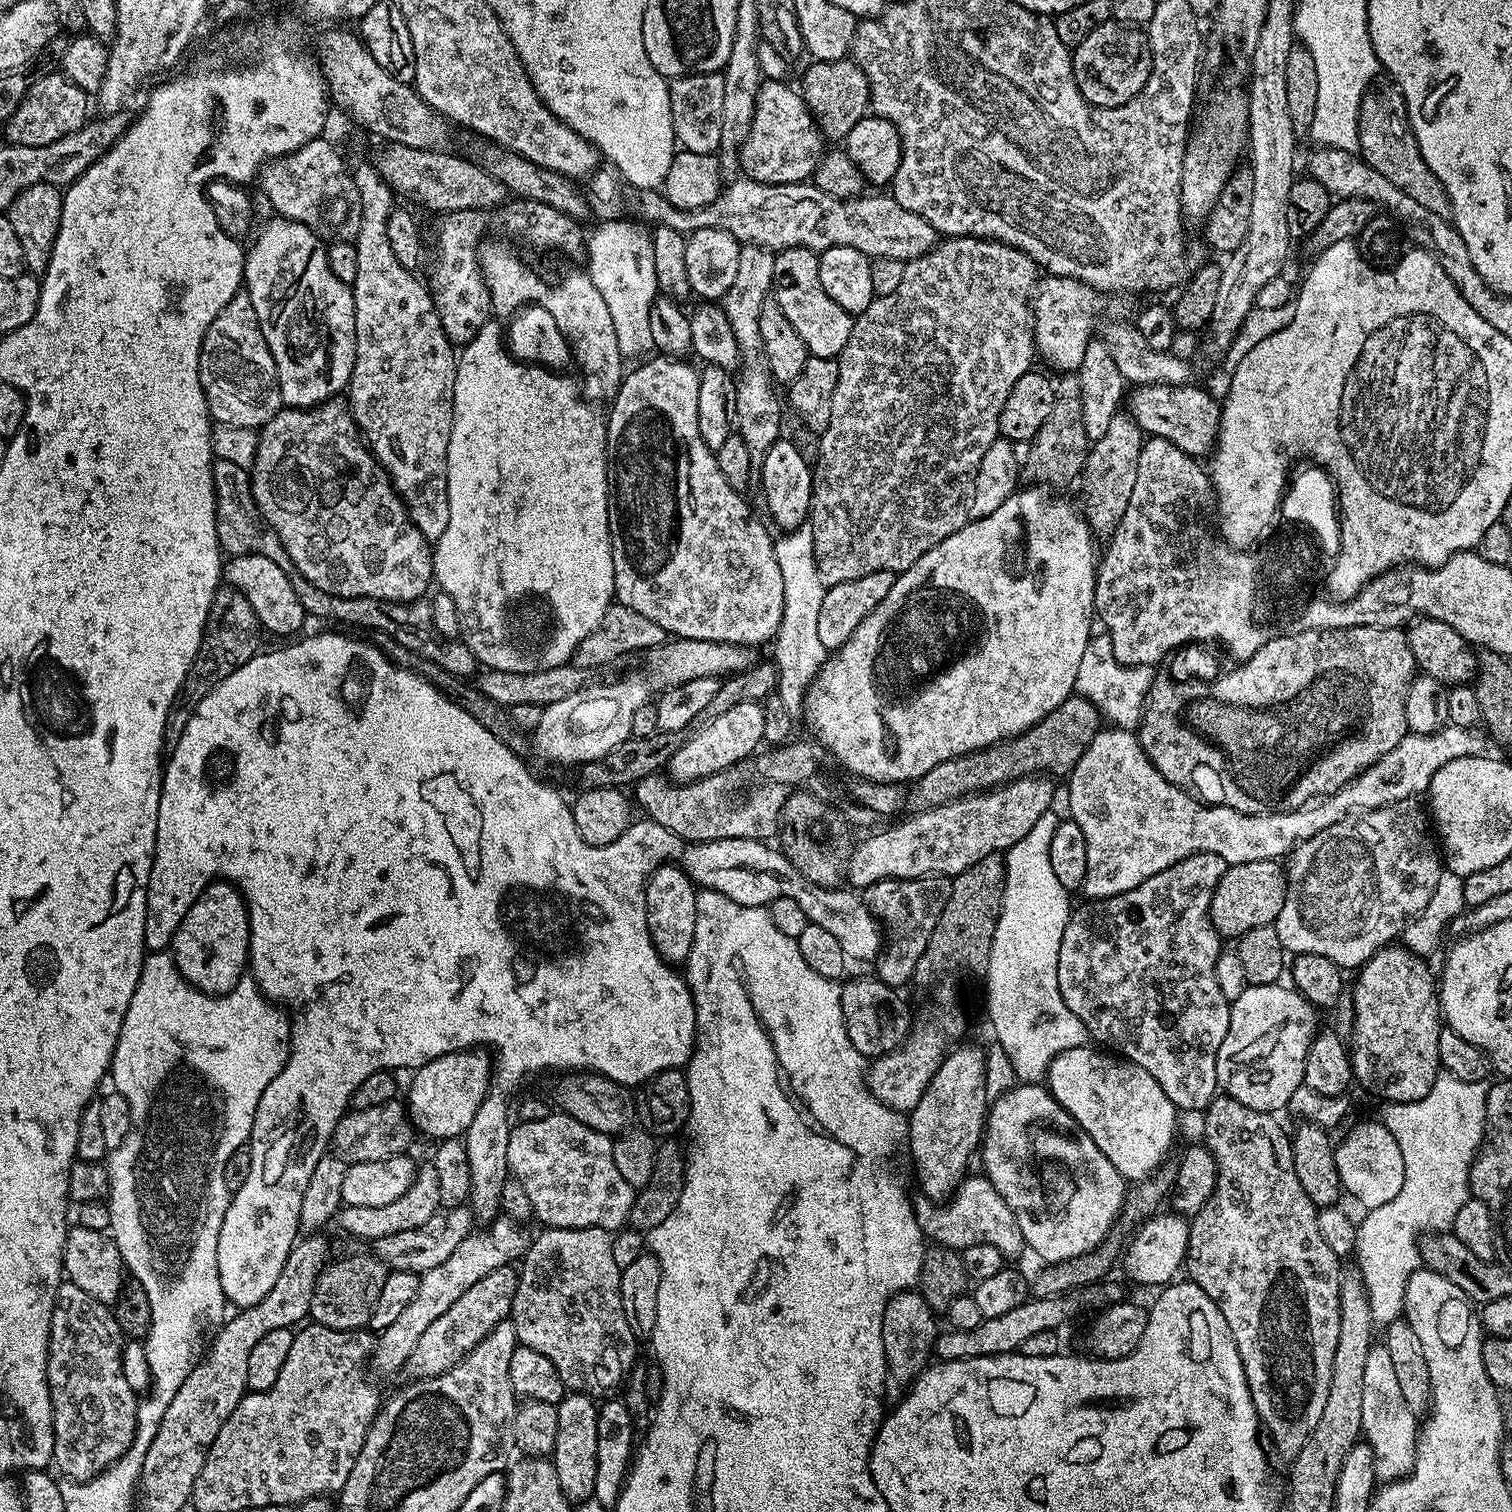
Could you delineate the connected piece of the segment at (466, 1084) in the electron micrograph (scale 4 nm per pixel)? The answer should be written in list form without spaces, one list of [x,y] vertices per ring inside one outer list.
[[[468,1050],[451,1052],[415,1069],[413,1076],[416,1077],[408,1088],[406,1108],[411,1117],[416,1116],[417,1128],[433,1136],[433,1141],[463,1137],[484,1097],[489,1095],[488,1060],[484,1056],[472,1055],[476,1054]]]

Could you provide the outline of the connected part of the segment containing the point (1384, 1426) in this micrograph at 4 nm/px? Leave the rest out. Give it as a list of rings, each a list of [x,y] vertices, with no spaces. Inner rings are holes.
[[[1382,1342],[1373,1343],[1366,1358],[1365,1390],[1362,1392],[1363,1423],[1366,1425],[1372,1449],[1376,1454],[1376,1478],[1391,1482],[1407,1477],[1416,1464],[1418,1447],[1418,1414],[1410,1410],[1402,1395],[1398,1377],[1390,1359],[1390,1350]]]

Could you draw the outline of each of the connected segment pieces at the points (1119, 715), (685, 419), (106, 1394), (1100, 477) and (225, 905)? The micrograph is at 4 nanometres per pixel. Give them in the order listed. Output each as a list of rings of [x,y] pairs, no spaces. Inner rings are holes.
[[[1096,634],[1089,639],[1088,649],[1082,654],[1082,662],[1078,662],[1074,692],[1075,695],[1083,696],[1093,709],[1098,710],[1103,719],[1105,716],[1112,723],[1109,725],[1120,730],[1129,730],[1128,728],[1132,727],[1135,729],[1141,723],[1146,697],[1153,687],[1152,672],[1151,667],[1125,668],[1123,664],[1117,663],[1112,657],[1108,636]]]
[[[658,352],[647,357],[640,362],[642,364],[627,374],[622,384],[617,387],[614,396],[632,396],[632,392],[636,392],[636,396],[640,396],[640,400],[644,400],[644,406],[646,404],[652,408],[656,406],[658,410],[664,408],[664,412],[668,412],[668,418],[674,424],[678,436],[682,436],[686,444],[694,446],[690,455],[702,454],[702,456],[706,456],[710,449],[700,448],[702,438],[697,422],[696,402],[700,385],[699,371],[680,360],[683,359],[665,352]]]
[[[71,1282],[61,1283],[60,1289],[56,1291],[56,1305],[54,1306],[54,1314],[52,1315],[52,1325],[50,1326],[50,1338],[48,1339],[48,1389],[52,1395],[52,1425],[54,1426],[54,1450],[52,1451],[52,1459],[55,1467],[60,1467],[65,1472],[67,1479],[72,1482],[82,1480],[93,1480],[95,1476],[101,1476],[103,1472],[109,1471],[119,1456],[124,1456],[128,1452],[128,1447],[132,1444],[132,1427],[137,1427],[138,1420],[136,1417],[136,1405],[138,1403],[138,1395],[132,1389],[132,1384],[128,1381],[128,1376],[124,1372],[120,1372],[116,1376],[116,1372],[112,1368],[84,1368],[84,1364],[116,1364],[120,1360],[120,1348],[116,1344],[108,1344],[108,1339],[112,1336],[112,1328],[108,1325],[109,1309],[100,1301],[96,1300],[86,1290],[82,1290],[78,1285]]]
[[[1124,410],[1117,411],[1115,416],[1110,418],[1110,426],[1106,426],[1106,434],[1098,438],[1090,448],[1088,458],[1082,469],[1082,480],[1088,483],[1091,491],[1086,507],[1086,519],[1088,527],[1092,529],[1092,535],[1097,541],[1108,542],[1115,534],[1116,525],[1123,516],[1124,508],[1130,502],[1131,488],[1136,476],[1136,463],[1138,462],[1140,448],[1146,441],[1145,433],[1140,431],[1140,425],[1136,423],[1131,415],[1128,416]]]
[[[213,882],[180,919],[170,945],[176,967],[194,988],[209,994],[232,991],[246,972],[248,951],[248,905],[232,882]]]

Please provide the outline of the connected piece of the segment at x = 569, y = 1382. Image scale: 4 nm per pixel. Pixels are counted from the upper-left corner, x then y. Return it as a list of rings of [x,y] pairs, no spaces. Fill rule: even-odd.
[[[545,1227],[540,1231],[544,1232],[538,1233],[536,1241],[527,1245],[527,1255],[522,1260],[524,1268],[519,1269],[520,1281],[510,1317],[517,1341],[530,1346],[530,1350],[538,1350],[538,1354],[546,1354],[546,1358],[554,1362],[554,1370],[558,1370],[565,1389],[576,1394],[608,1392],[623,1380],[625,1383],[637,1367],[632,1347],[638,1344],[638,1337],[626,1331],[624,1303],[620,1297],[622,1269],[614,1262],[614,1246],[609,1242],[609,1233],[603,1228]],[[592,1244],[600,1245],[592,1252]]]

